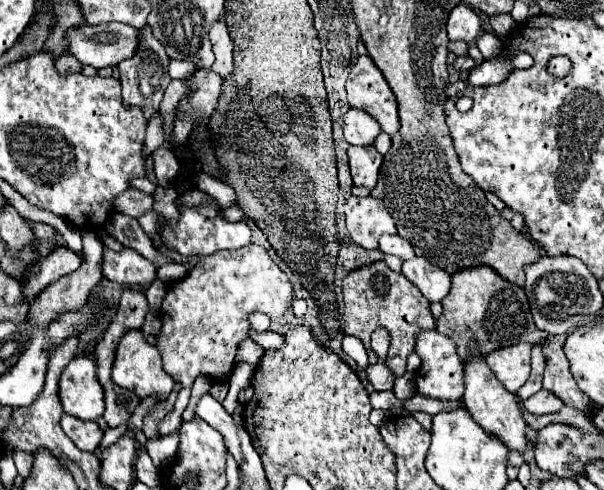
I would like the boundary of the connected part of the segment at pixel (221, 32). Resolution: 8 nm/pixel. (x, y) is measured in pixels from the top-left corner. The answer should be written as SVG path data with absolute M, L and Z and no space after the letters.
M217 19L213 23L209 37L213 43L213 53L215 53L215 63L211 69L219 73L221 77L227 77L233 71L233 41L229 37L225 19Z

